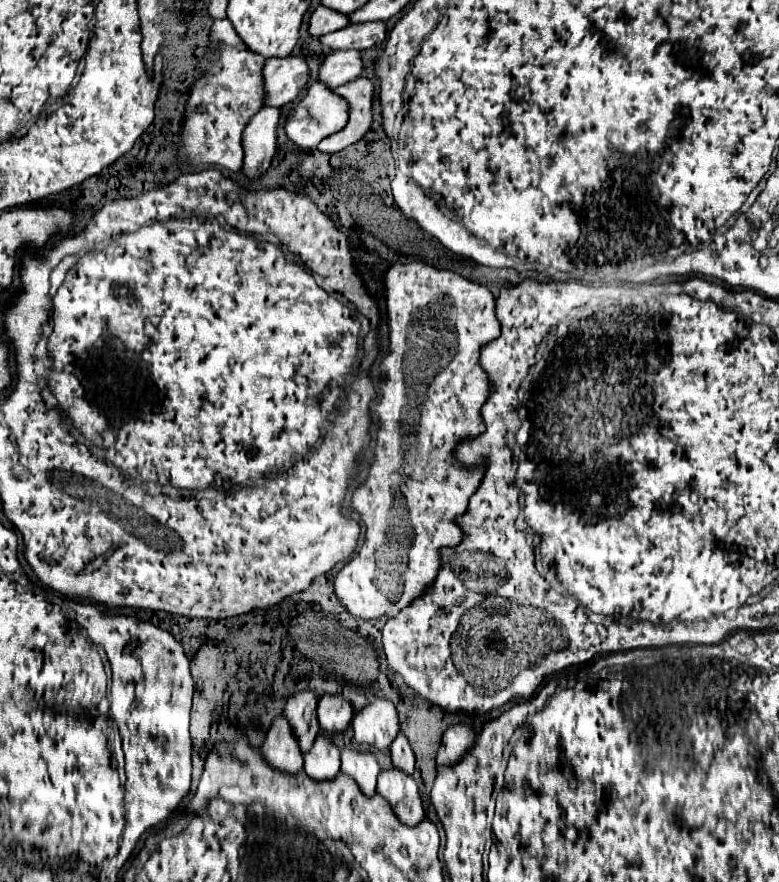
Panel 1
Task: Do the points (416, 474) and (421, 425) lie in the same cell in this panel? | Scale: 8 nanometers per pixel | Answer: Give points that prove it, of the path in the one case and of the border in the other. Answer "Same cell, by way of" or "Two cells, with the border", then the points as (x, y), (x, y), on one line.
Same cell, by way of (423, 450)

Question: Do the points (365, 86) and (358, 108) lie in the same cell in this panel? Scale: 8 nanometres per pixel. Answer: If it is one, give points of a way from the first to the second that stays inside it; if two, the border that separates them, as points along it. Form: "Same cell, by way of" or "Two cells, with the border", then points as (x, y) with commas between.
Same cell, by way of (354, 101)

